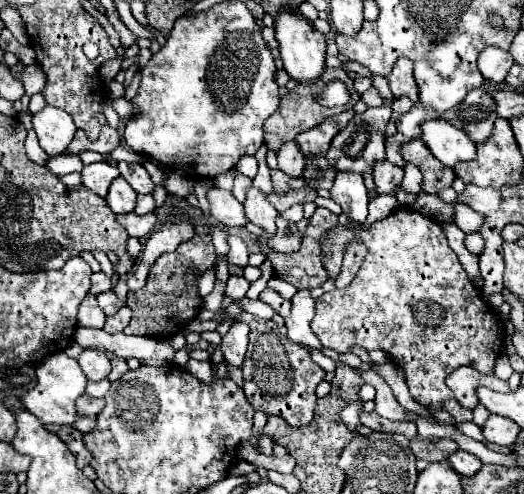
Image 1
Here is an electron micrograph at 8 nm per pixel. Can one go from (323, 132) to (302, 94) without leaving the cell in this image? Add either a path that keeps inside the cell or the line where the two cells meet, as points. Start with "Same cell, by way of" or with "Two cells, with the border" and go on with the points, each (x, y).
Two cells, with the border (296, 139), (298, 134), (310, 130), (310, 128), (314, 128), (318, 124), (322, 124), (324, 120), (352, 109)

